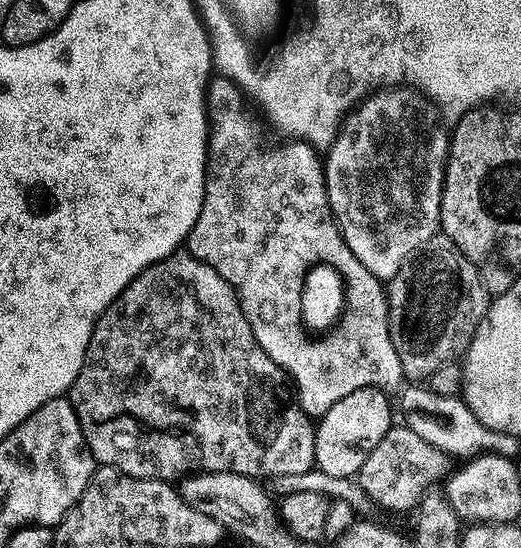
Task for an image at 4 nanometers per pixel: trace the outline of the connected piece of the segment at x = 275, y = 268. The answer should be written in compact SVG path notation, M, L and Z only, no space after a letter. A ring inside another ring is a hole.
M210 78L205 92L210 125L207 156L209 176L205 180L201 212L187 240L188 254L211 265L211 269L215 269L215 273L219 273L219 277L223 277L223 281L233 287L237 303L241 306L247 325L251 327L255 341L273 362L274 368L281 370L282 367L289 374L290 381L297 386L297 403L301 406L302 416L313 421L320 419L327 409L331 409L331 405L335 405L335 401L343 401L343 397L347 397L347 393L355 393L355 389L374 387L386 393L396 392L402 386L403 376L395 345L385 343L385 335L373 335L373 339L369 339L365 331L357 331L357 323L353 323L353 327L345 327L345 323L349 323L349 311L369 311L369 303L361 303L361 299L369 299L369 295L373 295L373 311L389 311L389 307L381 307L381 303L377 303L377 299L381 299L381 295L377 295L377 286L382 280L373 278L367 269L363 269L363 265L359 265L355 253L351 253L351 249L347 249L342 241L341 232L329 212L322 156L300 139L290 138L281 141L285 143L272 143L265 136L266 124L260 118L257 120L245 108L245 103L246 96L232 79ZM327 259L345 259L345 267L337 267L337 263L329 267L342 281L343 287L347 283L351 283L351 287L347 290L347 301L334 323L336 334L327 338L324 344L309 343L306 338L309 333L301 319L301 289L306 272L314 264L323 264Z

